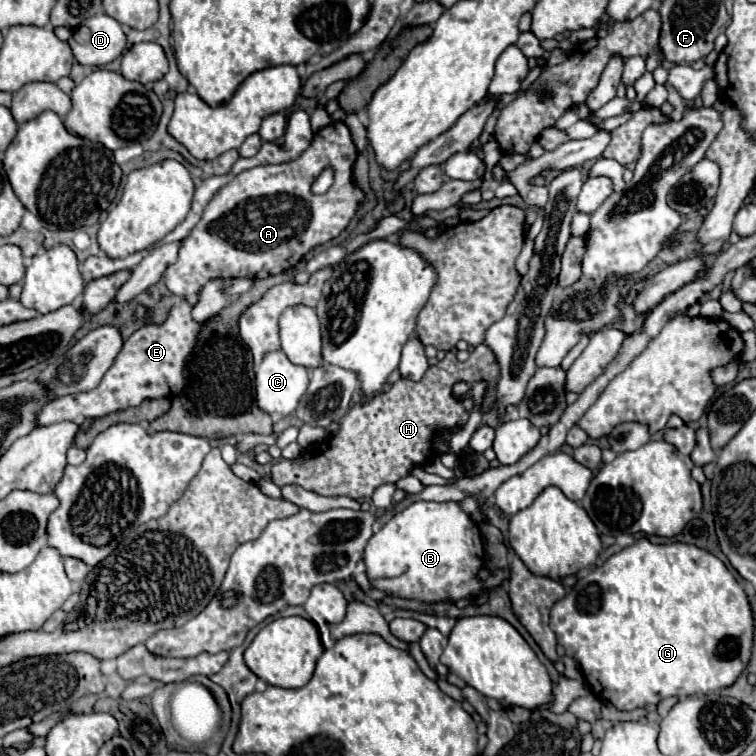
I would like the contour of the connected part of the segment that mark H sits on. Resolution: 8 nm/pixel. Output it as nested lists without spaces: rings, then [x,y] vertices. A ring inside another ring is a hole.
[[[478,344],[466,362],[458,362],[454,352],[446,352],[446,358],[436,366],[430,366],[422,380],[412,382],[400,378],[390,386],[388,392],[378,392],[374,398],[354,404],[350,412],[340,422],[340,430],[316,446],[316,450],[304,452],[296,460],[280,460],[272,464],[272,480],[276,486],[296,484],[304,490],[322,496],[350,496],[354,500],[370,498],[374,488],[380,484],[396,484],[400,478],[408,476],[414,466],[424,466],[428,458],[434,458],[432,442],[436,434],[450,430],[458,432],[470,418],[474,410],[472,396],[462,400],[454,398],[454,384],[466,382],[488,382],[482,398],[482,412],[488,412],[496,404],[496,386],[500,380],[498,360],[490,346]]]

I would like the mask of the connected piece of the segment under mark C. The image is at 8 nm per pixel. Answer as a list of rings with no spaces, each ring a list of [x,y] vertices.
[[[282,350],[268,352],[256,370],[256,402],[268,414],[294,414],[306,388],[308,370],[294,366]]]

